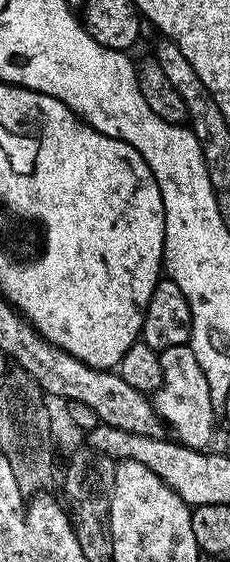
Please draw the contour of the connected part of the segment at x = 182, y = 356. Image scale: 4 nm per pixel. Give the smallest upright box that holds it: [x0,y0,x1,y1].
[152,344,213,450]

